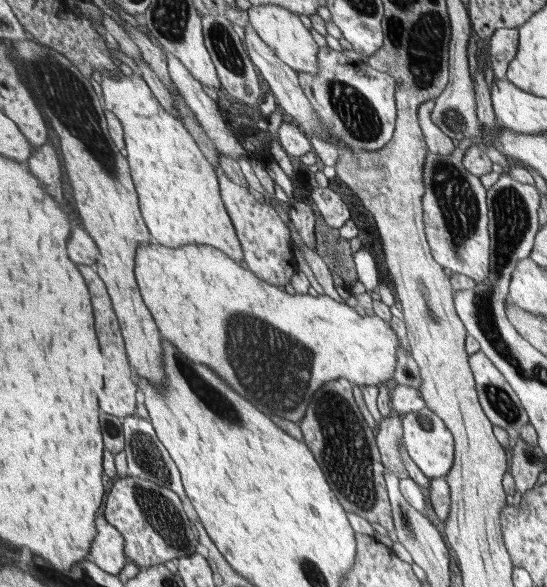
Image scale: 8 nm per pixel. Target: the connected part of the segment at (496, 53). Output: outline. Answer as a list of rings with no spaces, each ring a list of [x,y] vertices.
[[[500,28],[489,42],[492,75],[507,77],[509,65],[515,60],[518,50],[518,32],[515,28]]]

